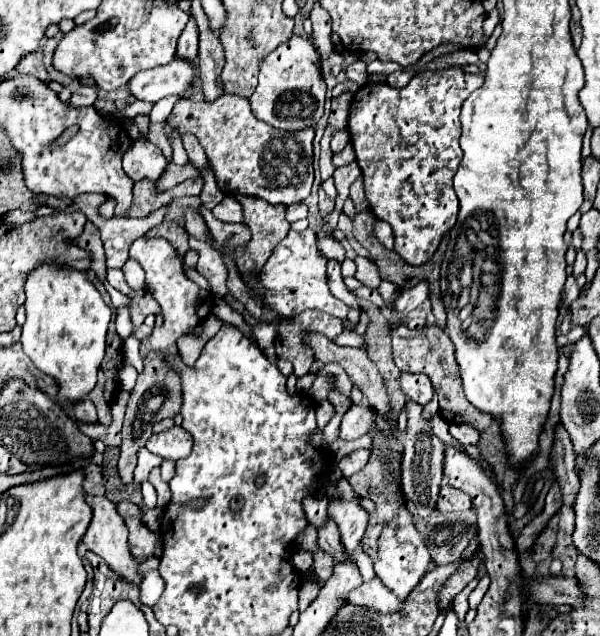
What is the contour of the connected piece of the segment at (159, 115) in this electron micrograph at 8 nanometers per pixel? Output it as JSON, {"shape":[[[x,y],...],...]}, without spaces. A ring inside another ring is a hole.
{"shape":[[[172,95],[165,97],[164,99],[161,99],[155,103],[152,107],[152,111],[150,111],[150,121],[152,121],[152,123],[160,123],[160,121],[166,121],[166,119],[168,119],[168,115],[172,113],[174,105],[179,100],[180,97]]]}

